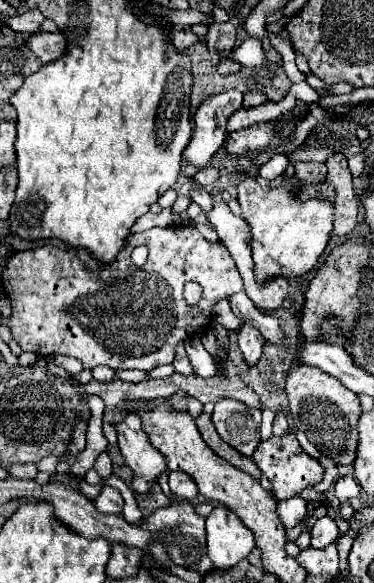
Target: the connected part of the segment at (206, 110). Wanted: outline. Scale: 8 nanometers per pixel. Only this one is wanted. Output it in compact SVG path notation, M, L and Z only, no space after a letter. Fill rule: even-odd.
M239 90L209 96L199 106L193 120L193 138L183 152L187 164L195 168L207 168L211 164L211 158L225 142L227 120L239 108L243 108L243 94Z

